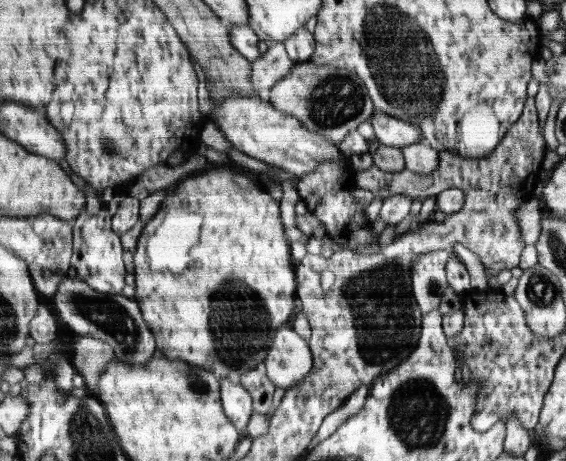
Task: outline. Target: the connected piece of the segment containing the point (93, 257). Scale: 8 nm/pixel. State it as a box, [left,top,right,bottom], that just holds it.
[71,207,124,294]

